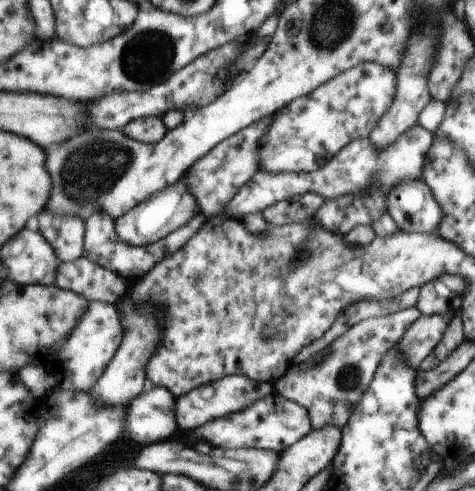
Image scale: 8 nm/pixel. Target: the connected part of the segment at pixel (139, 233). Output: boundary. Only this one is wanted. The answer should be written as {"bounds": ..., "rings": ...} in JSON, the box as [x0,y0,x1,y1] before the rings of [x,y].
{"bounds":[114,175,200,248],"rings":[[[185,175],[174,186],[168,186],[164,191],[156,192],[150,199],[144,200],[128,211],[126,215],[119,216],[115,220],[114,228],[122,242],[130,244],[133,248],[139,248],[166,238],[171,232],[190,223],[200,212],[199,201],[196,200],[196,196],[192,196],[192,192],[188,192]]]}

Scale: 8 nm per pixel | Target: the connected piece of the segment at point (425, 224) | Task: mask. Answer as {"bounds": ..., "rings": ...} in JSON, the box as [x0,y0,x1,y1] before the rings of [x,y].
{"bounds":[387,178,442,233],"rings":[[[406,178],[392,186],[387,211],[400,231],[409,233],[432,233],[442,220],[442,208],[422,178]]]}

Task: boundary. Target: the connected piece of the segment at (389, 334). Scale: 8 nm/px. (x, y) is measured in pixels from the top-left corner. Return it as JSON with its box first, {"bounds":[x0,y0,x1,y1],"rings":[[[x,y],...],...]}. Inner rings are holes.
{"bounds":[274,306,420,429],"rings":[[[414,306],[386,314],[386,316],[361,320],[331,342],[325,349],[326,354],[320,364],[316,364],[314,368],[298,370],[298,372],[290,369],[274,384],[275,390],[280,396],[308,410],[312,429],[321,429],[326,425],[342,428],[348,424],[351,412],[356,410],[356,405],[362,400],[364,392],[374,380],[374,374],[384,354],[397,345],[409,326],[416,322],[420,315],[420,310]]]}

